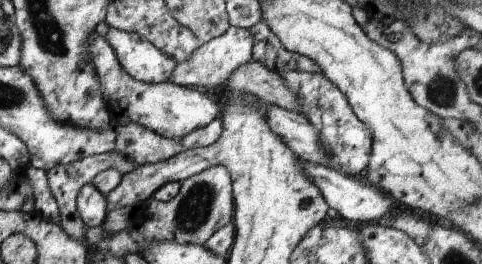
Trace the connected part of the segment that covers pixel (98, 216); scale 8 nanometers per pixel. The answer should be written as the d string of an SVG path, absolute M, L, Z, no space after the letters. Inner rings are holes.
M85 184L77 198L78 214L86 227L95 229L107 217L107 198L92 184Z

